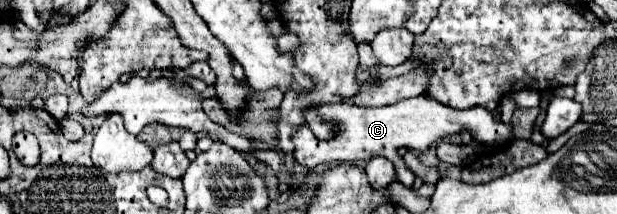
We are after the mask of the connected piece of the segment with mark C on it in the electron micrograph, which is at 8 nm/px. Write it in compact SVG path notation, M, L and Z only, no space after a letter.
M425 94L409 98L409 100L401 100L391 106L381 106L381 108L363 108L363 106L353 106L353 104L323 104L317 108L317 112L321 116L325 116L327 120L337 122L341 126L341 130L329 142L321 142L321 140L313 138L313 132L309 130L307 124L303 128L299 128L293 136L297 164L313 170L319 164L363 162L373 156L385 156L394 164L399 181L407 188L412 188L415 175L397 153L397 149L401 146L405 146L409 150L425 152L431 146L431 142L435 142L443 136L459 134L463 130L467 130L481 144L507 142L513 138L511 124L497 120L485 108L475 106L473 110L453 110L451 106L445 106Z

